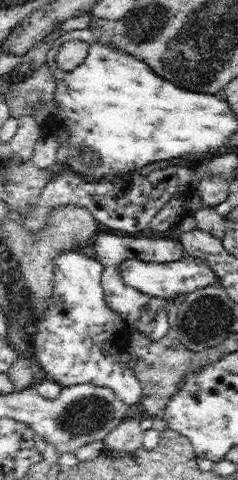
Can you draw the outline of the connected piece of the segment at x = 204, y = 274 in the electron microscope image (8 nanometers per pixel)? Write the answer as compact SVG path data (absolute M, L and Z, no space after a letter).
M188 255L169 263L144 262L137 258L129 258L121 263L119 273L125 286L135 288L141 294L147 294L149 298L167 300L194 293L196 290L204 289L217 281L215 272L209 264Z

